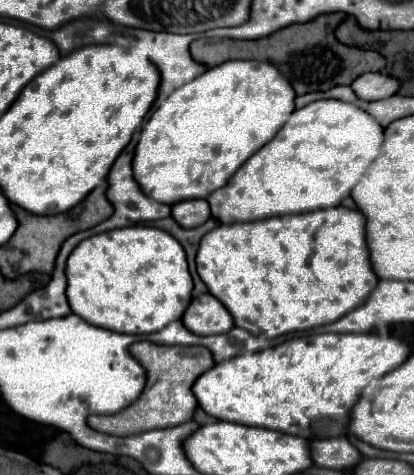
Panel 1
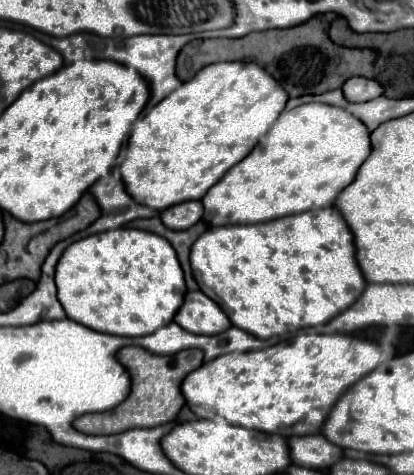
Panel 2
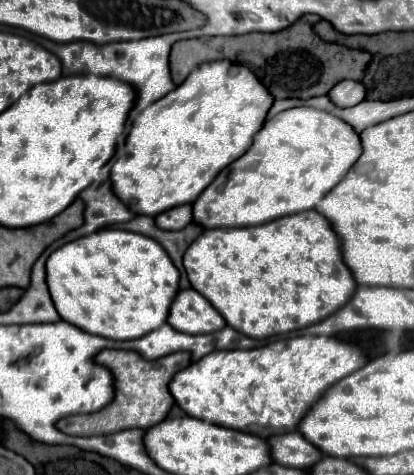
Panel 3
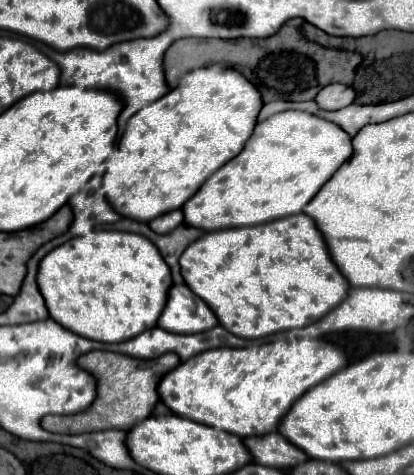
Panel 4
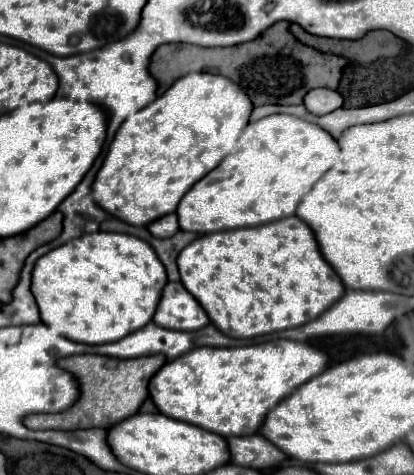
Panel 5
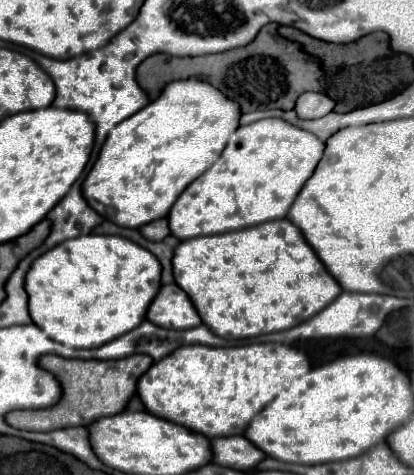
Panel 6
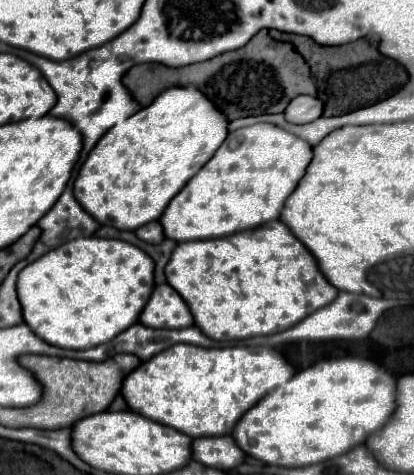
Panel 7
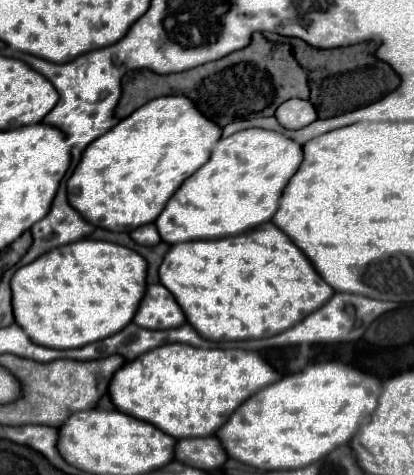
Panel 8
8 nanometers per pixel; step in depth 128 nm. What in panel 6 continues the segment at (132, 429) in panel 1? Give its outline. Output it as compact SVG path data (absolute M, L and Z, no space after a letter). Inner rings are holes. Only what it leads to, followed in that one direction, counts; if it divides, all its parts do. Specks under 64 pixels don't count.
M132 354L130 358L120 360L74 360L74 358L62 358L62 356L42 356L38 364L52 372L60 386L62 386L62 400L56 406L44 408L44 410L14 410L6 414L6 422L20 430L36 430L36 432L48 432L68 426L90 426L100 418L114 416L124 412L126 404L132 396L136 396L136 384L140 376L152 366L150 356Z

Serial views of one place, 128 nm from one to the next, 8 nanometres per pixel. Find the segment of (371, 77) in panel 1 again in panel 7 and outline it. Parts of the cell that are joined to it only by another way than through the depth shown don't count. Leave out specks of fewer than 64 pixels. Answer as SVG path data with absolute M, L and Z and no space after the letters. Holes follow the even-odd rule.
M296 96L288 104L284 116L292 124L306 124L306 122L312 122L312 120L320 118L322 112L324 112L324 104L318 98L314 98L314 96Z

